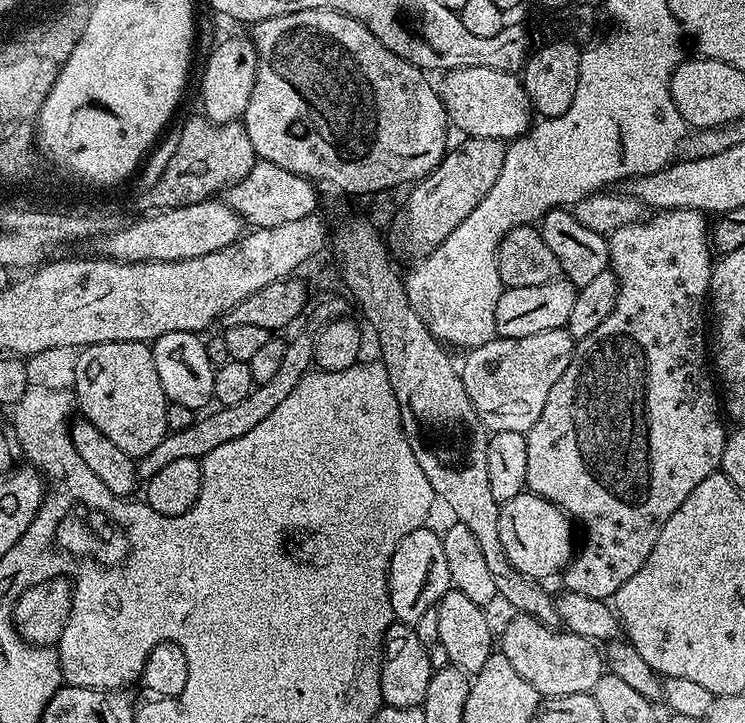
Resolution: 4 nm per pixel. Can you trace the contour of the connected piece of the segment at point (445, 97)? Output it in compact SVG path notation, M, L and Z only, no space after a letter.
M486 66L453 68L443 73L444 81L438 84L440 100L448 111L453 129L465 137L494 138L511 142L524 135L534 124L532 103L524 89L524 81L517 73L486 70Z

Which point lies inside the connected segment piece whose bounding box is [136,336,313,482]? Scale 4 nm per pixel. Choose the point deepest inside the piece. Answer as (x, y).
(208, 432)

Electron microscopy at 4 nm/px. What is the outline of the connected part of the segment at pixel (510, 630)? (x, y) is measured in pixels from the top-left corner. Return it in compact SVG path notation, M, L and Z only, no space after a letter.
M516 614L513 617L513 620L505 626L504 633L501 636L499 633L499 651L504 653L510 666L514 666L514 670L518 670L518 674L522 674L522 678L526 678L526 682L530 682L530 686L534 686L534 690L539 692L541 697L582 694L583 692L591 692L594 686L598 686L598 678L604 676L606 664L602 659L601 649L599 652L596 649L599 647L593 641L582 638L573 632L561 630L559 627L546 626L542 622L538 622L538 618L533 616Z

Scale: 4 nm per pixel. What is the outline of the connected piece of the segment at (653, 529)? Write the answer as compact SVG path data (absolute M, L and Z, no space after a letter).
M670 208L657 211L655 214L649 215L643 220L639 220L637 224L622 226L618 231L611 233L610 239L608 240L608 263L611 272L614 273L616 280L620 284L618 286L618 298L614 302L614 310L610 310L610 318L606 318L606 322L602 322L602 326L598 326L598 330L594 330L594 334L586 334L586 338L582 338L575 345L570 366L566 366L566 374L562 374L562 378L558 378L558 382L554 382L554 390L550 390L550 398L546 398L546 406L542 406L542 414L538 418L538 422L534 422L534 426L526 433L528 437L528 445L526 446L527 491L532 492L536 496L546 498L551 504L556 504L564 509L579 527L580 524L584 527L584 545L582 545L581 548L579 545L578 551L573 555L567 568L564 569L562 581L564 580L563 587L567 589L567 591L584 594L586 598L608 600L609 598L615 597L616 592L622 586L622 582L626 582L626 578L631 578L633 574L638 574L642 562L646 562L646 558L650 558L650 550L654 550L654 542L658 542L658 534L662 534L662 526L666 526L666 521L669 520L670 514L674 514L674 510L678 510L678 506L682 506L682 502L686 502L686 498L690 498L690 490L694 490L694 486L698 486L698 482L702 482L702 478L706 478L712 472L717 471L722 462L724 441L726 439L726 431L724 432L725 417L722 415L722 400L718 395L718 384L714 379L713 373L710 371L710 340L709 337L704 337L704 312L706 316L706 309L710 304L710 285L714 267L714 252L710 247L710 224L709 221L706 222L704 220L707 219L703 212L695 212L689 208Z

